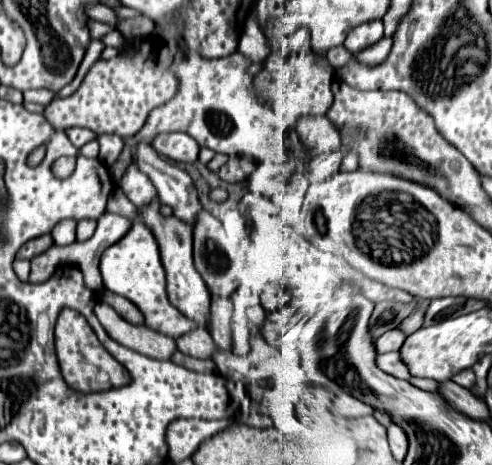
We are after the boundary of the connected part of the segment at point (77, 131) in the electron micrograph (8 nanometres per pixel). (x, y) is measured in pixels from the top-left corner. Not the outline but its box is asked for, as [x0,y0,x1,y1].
[66,127,96,149]

